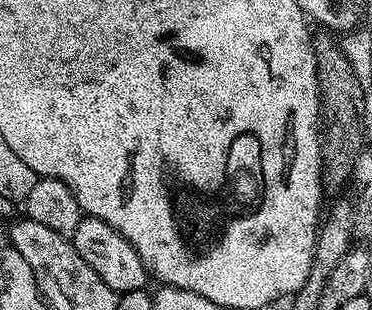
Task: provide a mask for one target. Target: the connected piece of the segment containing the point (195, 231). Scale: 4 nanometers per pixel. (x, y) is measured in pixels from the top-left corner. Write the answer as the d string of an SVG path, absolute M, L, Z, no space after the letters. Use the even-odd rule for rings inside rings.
M238 131L230 143L226 143L226 159L222 159L222 179L218 179L218 187L198 187L198 183L190 183L186 175L182 175L182 167L178 167L178 159L162 159L162 191L166 191L166 203L170 203L170 219L174 219L174 231L178 231L178 243L190 251L190 255L206 255L206 251L214 251L218 243L222 243L224 227L228 215L222 212L222 199L237 213L238 219L254 219L254 215L262 215L262 207L266 207L266 195L270 195L270 179L266 179L266 147L262 147L262 139L258 139L258 131ZM242 137L254 137L258 141L258 161L260 161L260 183L258 193L252 199L240 199L234 189L228 189L228 161L232 147Z

